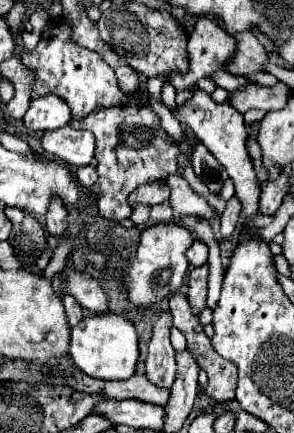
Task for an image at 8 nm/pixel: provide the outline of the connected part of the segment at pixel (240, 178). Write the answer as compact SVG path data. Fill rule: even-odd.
M194 90L192 98L186 100L182 106L176 106L172 110L172 116L182 124L188 126L196 138L214 154L214 158L226 168L230 180L236 186L236 198L242 202L242 218L246 220L252 214L258 214L258 198L260 198L260 184L254 178L254 168L250 166L250 158L246 158L246 124L242 114L238 114L234 108L224 104L216 104L208 92Z

